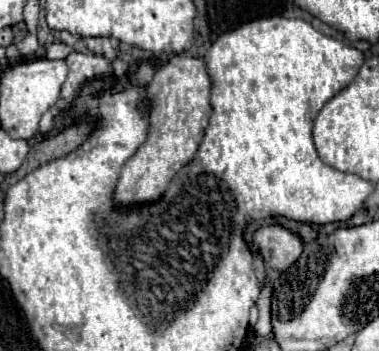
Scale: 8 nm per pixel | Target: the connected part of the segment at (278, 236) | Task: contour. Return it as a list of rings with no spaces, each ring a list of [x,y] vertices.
[[[281,225],[259,227],[253,233],[253,241],[263,255],[265,265],[277,271],[285,271],[287,267],[291,267],[303,251],[301,237],[293,235],[289,229]]]

